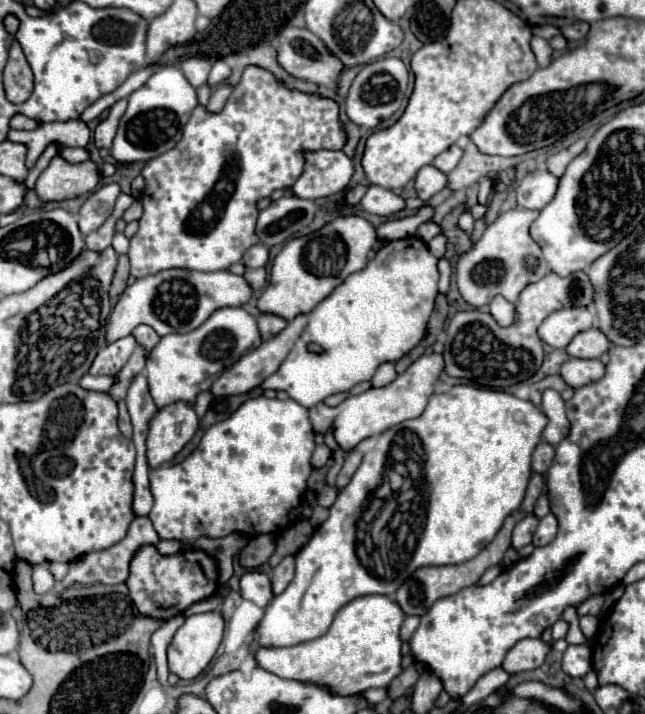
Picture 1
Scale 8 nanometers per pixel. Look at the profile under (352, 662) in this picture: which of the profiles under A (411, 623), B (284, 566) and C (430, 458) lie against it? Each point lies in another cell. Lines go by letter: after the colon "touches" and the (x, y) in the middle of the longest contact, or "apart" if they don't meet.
A: touches (400, 629)
B: apart
C: touches (331, 623)

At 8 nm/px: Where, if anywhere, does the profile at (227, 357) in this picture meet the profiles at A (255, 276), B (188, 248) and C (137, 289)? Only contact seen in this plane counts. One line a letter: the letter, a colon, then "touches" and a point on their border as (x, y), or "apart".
A: apart
B: apart
C: touches (203, 321)

